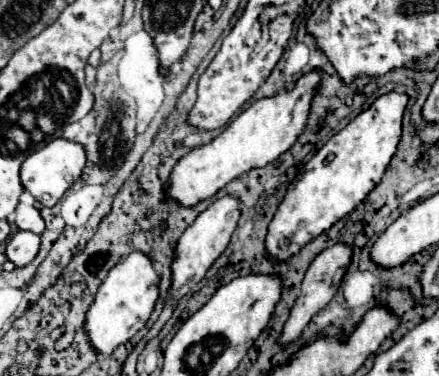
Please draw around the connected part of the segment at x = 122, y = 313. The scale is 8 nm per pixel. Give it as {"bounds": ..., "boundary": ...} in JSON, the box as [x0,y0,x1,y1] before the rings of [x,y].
{"bounds":[84,251,158,355],"boundary":[[[140,251],[126,255],[124,261],[120,261],[116,267],[108,271],[108,277],[100,285],[94,303],[86,313],[84,333],[94,353],[110,355],[118,345],[132,339],[146,325],[156,299],[158,299],[158,273],[154,271],[152,261]]]}

